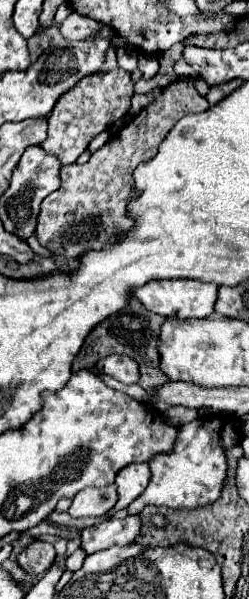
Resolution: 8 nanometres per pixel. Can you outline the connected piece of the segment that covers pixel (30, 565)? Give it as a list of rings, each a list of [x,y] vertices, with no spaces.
[[[36,540],[32,542],[26,550],[20,552],[18,556],[18,562],[20,566],[30,572],[30,574],[40,574],[40,572],[46,572],[48,566],[54,564],[54,558],[56,558],[56,550],[50,542],[42,542],[42,540]]]

